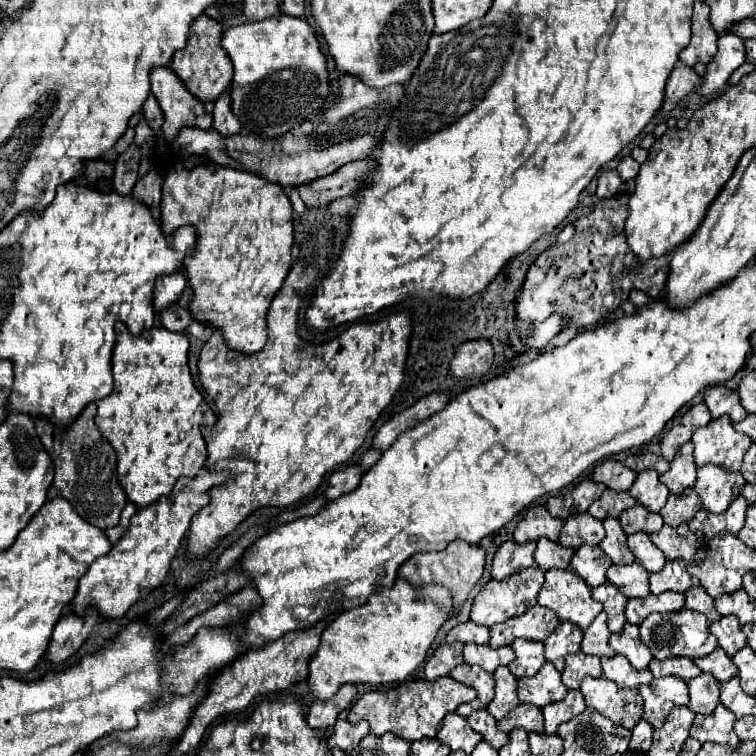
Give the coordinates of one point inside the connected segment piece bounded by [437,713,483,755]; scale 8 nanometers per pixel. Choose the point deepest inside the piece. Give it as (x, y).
(454, 731)

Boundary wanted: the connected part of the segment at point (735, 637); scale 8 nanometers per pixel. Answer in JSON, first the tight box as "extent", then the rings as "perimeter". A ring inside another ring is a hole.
{"extent":[709,615,745,657],"perimeter":[[[727,615],[715,623],[709,625],[709,631],[717,637],[719,645],[725,649],[729,657],[733,657],[741,647],[745,647],[745,635],[741,631],[739,619],[735,615]]]}

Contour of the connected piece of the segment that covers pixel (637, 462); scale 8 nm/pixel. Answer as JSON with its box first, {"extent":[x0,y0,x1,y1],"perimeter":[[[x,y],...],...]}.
{"extent":[625,445,669,473],"perimeter":[[[651,445],[651,451],[643,451],[637,455],[629,455],[625,459],[625,465],[633,471],[643,471],[643,469],[655,469],[657,473],[665,473],[669,469],[669,463],[663,459],[661,451],[657,445]]]}

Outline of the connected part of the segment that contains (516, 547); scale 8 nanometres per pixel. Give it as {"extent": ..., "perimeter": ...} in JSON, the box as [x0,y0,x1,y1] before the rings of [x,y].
{"extent":[493,541,537,581],"perimeter":[[[505,541],[495,557],[493,557],[493,579],[501,581],[521,569],[527,569],[527,567],[537,567],[535,559],[533,559],[533,551],[535,551],[535,543],[515,543],[515,541]]]}

